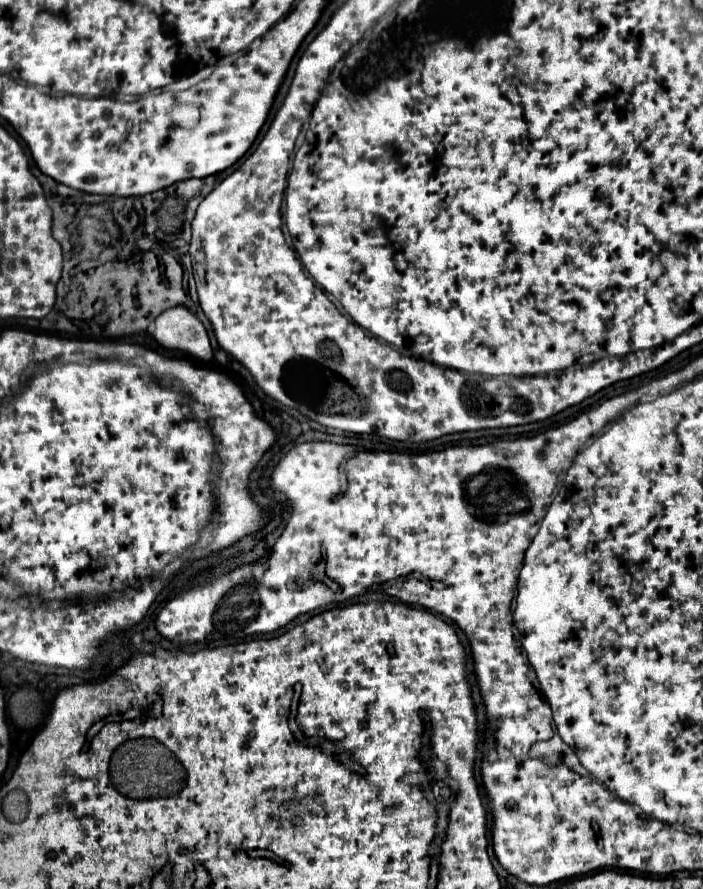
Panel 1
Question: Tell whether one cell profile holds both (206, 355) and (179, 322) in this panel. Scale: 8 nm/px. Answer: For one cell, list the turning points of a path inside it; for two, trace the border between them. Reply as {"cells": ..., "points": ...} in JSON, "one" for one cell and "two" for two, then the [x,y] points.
{"cells":"one","points":[[185,343]]}

